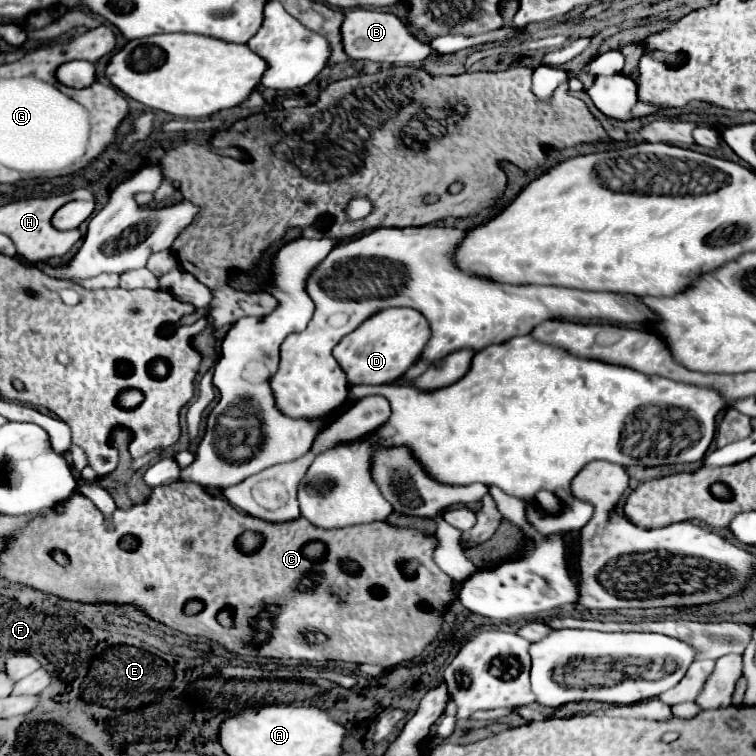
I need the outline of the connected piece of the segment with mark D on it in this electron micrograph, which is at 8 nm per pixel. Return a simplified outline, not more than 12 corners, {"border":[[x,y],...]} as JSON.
{"border":[[385,308],[341,338],[349,384],[389,384],[417,362],[429,322]]}

